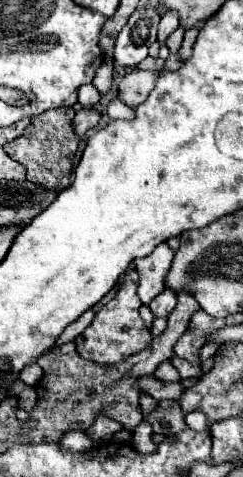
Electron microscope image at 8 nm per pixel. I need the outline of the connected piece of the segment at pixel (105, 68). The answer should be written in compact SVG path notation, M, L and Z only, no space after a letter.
M103 57L103 65L97 69L93 85L99 89L101 95L105 95L109 91L109 87L111 87L111 81L113 81L113 57L111 59Z

